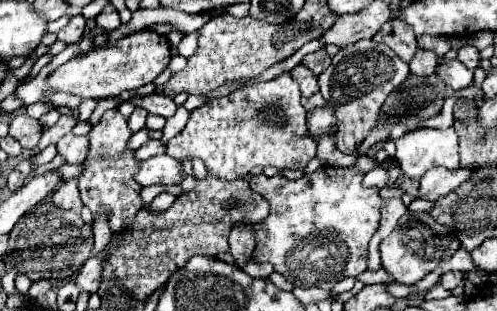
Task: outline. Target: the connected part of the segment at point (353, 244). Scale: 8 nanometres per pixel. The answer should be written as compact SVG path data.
M321 166L313 174L301 176L299 180L285 180L279 176L267 178L265 174L253 176L249 180L251 188L259 192L271 206L269 216L253 224L255 230L255 260L257 262L271 262L277 272L281 272L293 286L301 288L323 288L331 290L339 280L345 276L359 276L367 270L367 244L375 230L379 228L381 208L385 200L379 196L377 188L363 188L361 186L363 174L355 168L333 168Z

